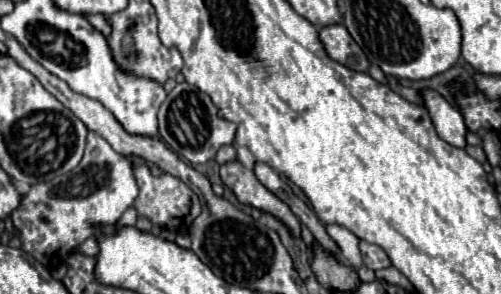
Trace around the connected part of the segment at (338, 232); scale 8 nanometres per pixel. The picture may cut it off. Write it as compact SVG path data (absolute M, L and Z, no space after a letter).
M328 225L326 231L338 243L342 261L346 261L352 269L358 271L362 267L362 257L360 257L360 251L358 251L358 237L342 225Z

